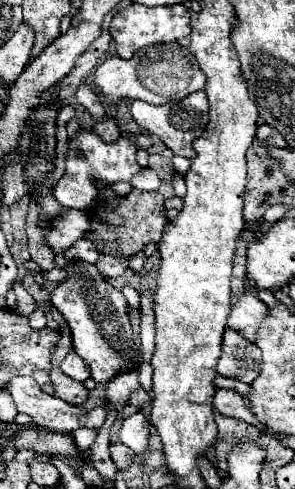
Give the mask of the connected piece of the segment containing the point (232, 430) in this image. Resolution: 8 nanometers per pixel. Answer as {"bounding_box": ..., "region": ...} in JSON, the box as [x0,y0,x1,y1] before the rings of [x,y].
{"bounding_box":[216,413,260,471],"region":[[[216,413],[216,425],[218,425],[218,437],[216,437],[216,459],[218,459],[218,469],[226,471],[228,469],[228,453],[232,451],[234,439],[236,437],[258,437],[260,429],[254,425],[234,419],[234,417],[224,417]]]}

